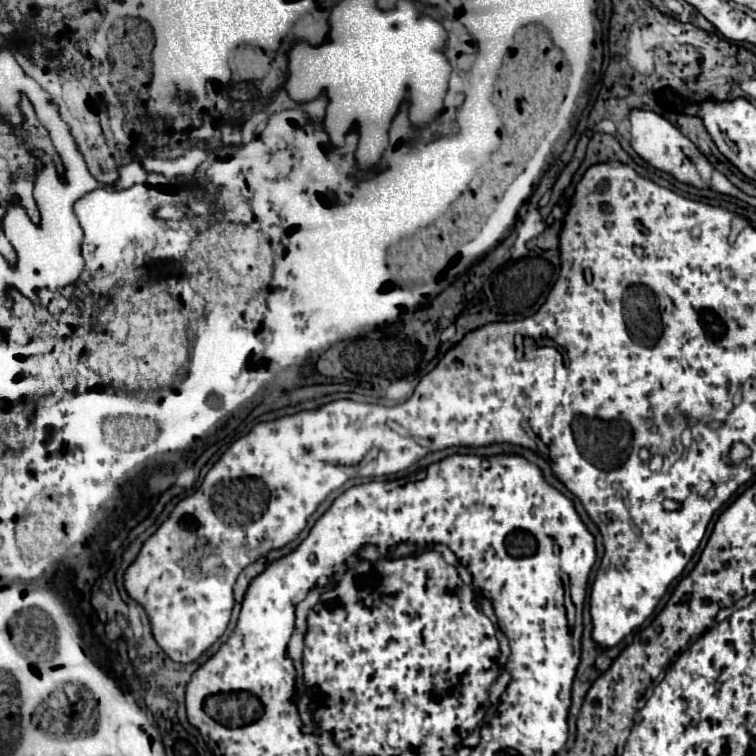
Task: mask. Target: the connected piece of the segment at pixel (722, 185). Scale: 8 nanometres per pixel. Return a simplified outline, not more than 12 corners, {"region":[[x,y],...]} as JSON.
{"region":[[713,170],[707,186],[721,194],[749,200],[745,192],[733,186],[721,172]]}

